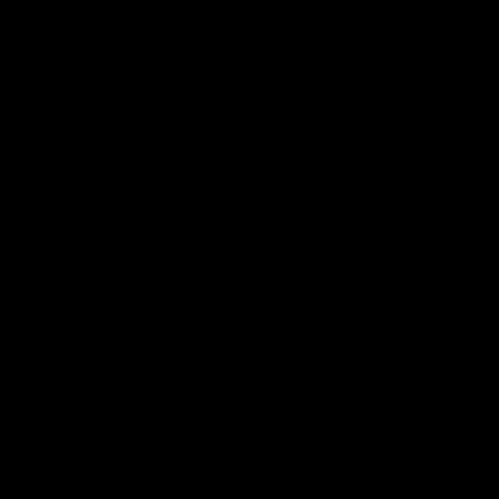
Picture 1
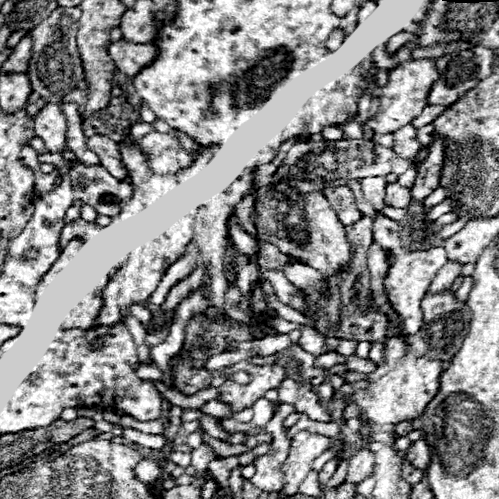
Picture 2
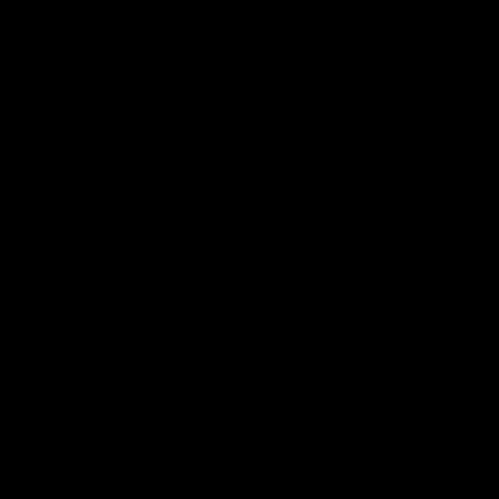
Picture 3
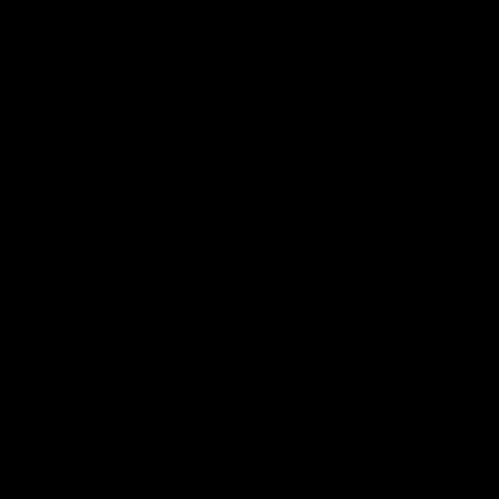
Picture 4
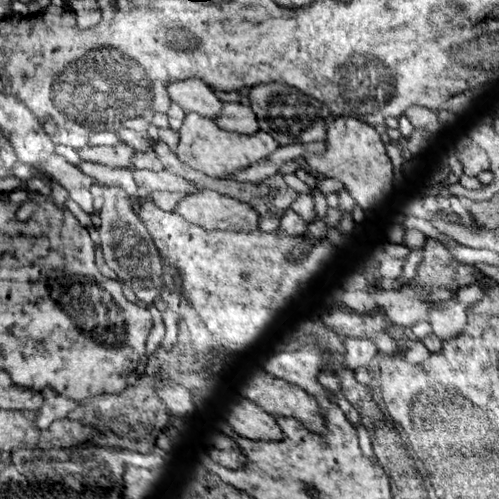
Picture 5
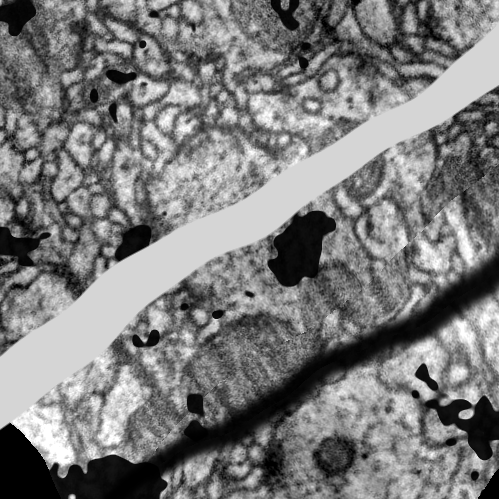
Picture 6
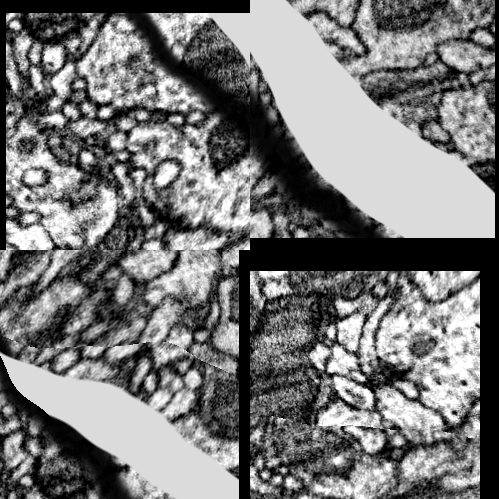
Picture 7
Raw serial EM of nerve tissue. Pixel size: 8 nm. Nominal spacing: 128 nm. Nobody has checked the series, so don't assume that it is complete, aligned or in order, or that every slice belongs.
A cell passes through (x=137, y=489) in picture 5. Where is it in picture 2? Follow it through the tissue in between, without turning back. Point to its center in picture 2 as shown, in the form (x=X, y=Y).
(x=76, y=145)

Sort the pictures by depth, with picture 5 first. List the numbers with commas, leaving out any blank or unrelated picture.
5, 2, 6, 7

